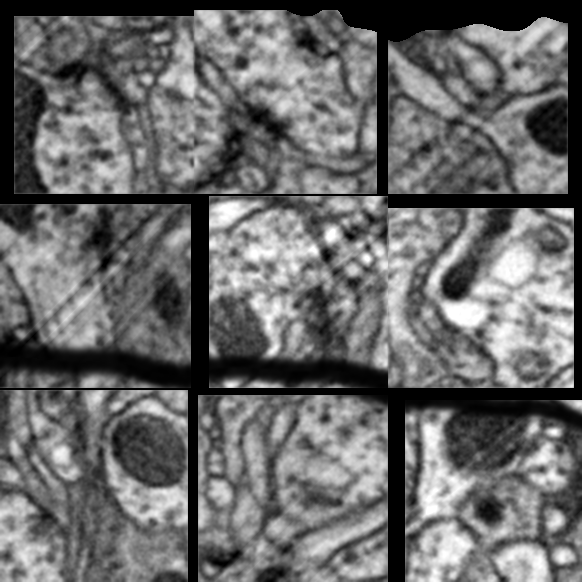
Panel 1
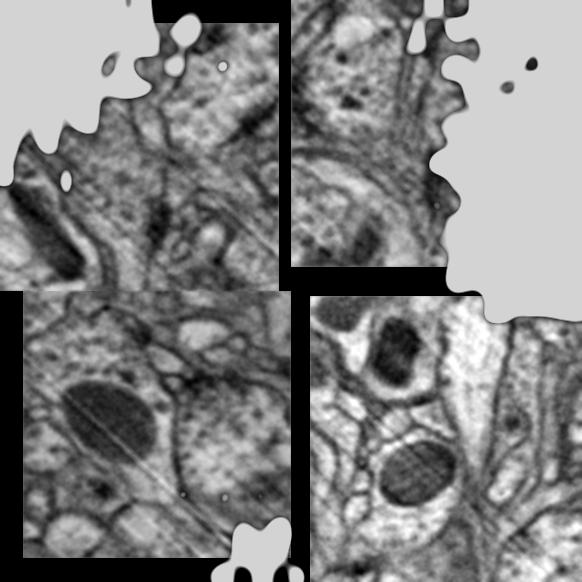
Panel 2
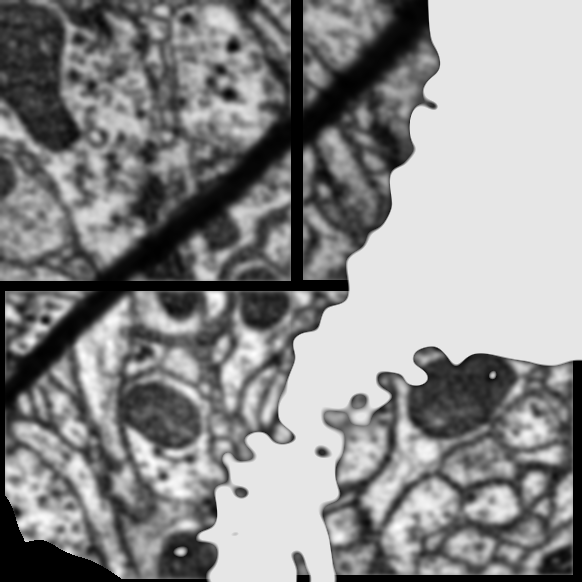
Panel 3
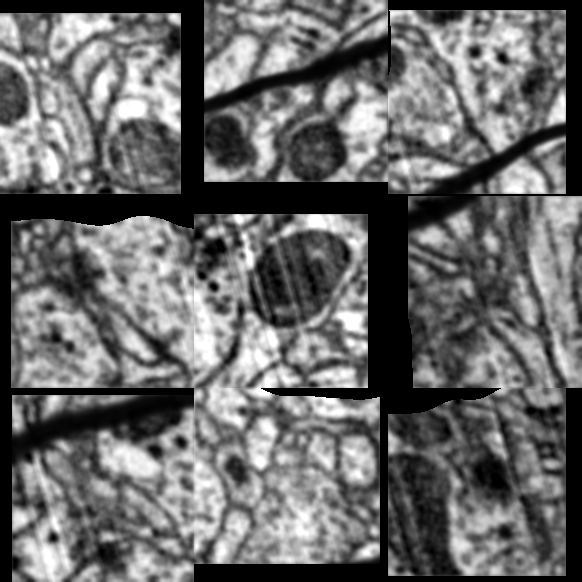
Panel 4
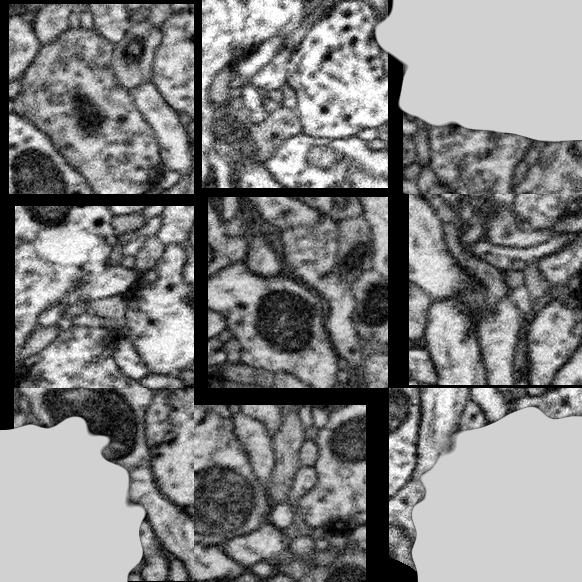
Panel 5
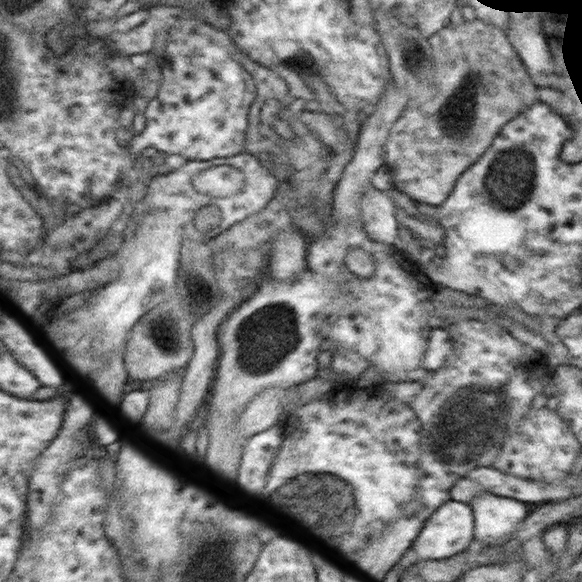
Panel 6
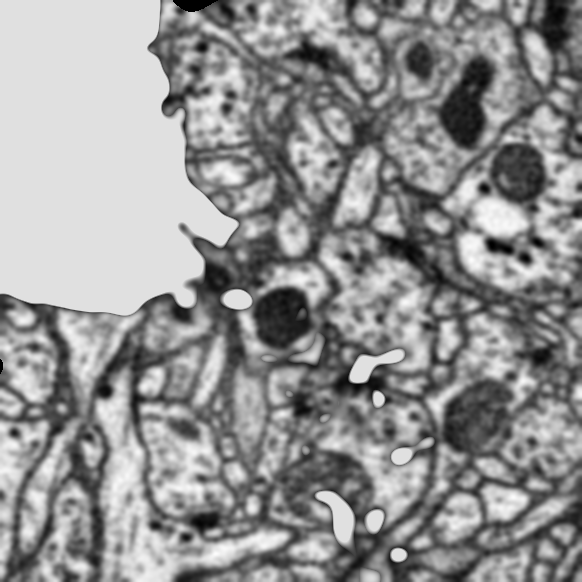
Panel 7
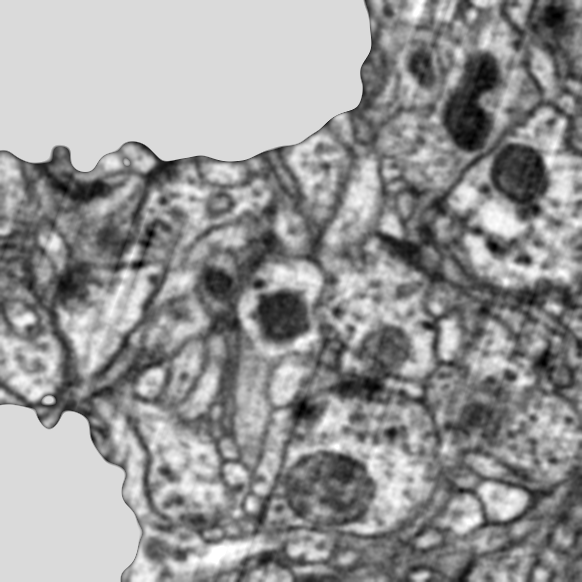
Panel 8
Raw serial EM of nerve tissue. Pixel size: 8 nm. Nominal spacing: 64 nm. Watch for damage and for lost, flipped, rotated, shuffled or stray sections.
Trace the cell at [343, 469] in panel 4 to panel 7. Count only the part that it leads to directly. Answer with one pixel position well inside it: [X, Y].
[540, 60]

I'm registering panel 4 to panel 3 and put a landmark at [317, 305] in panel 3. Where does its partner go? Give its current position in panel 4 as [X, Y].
[384, 160]

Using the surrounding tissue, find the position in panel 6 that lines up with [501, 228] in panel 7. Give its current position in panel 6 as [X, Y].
[493, 238]

